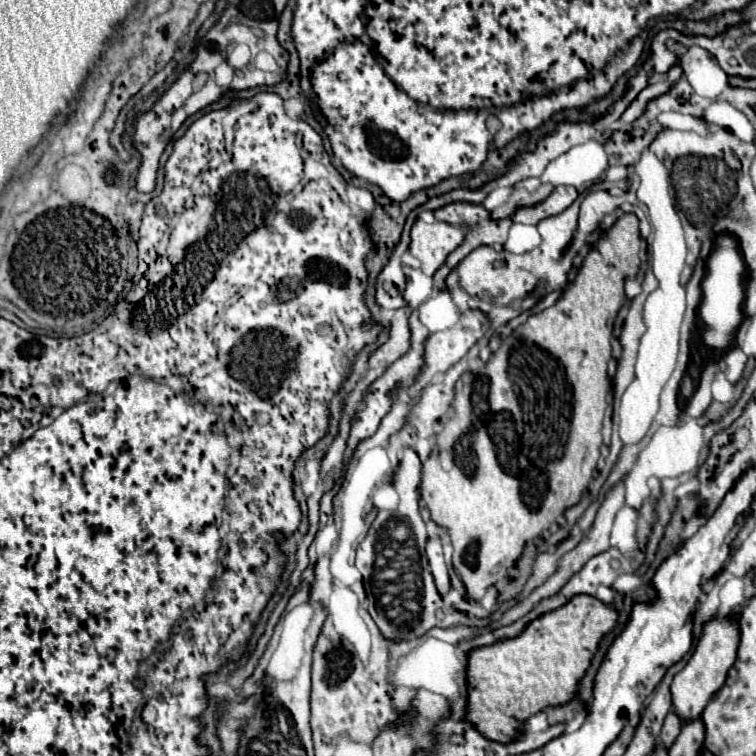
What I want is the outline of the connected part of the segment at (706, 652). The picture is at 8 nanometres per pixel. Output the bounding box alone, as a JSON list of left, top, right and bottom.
[672,614,740,720]

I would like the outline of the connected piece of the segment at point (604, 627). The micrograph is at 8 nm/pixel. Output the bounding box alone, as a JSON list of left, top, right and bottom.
[464,594,618,744]

